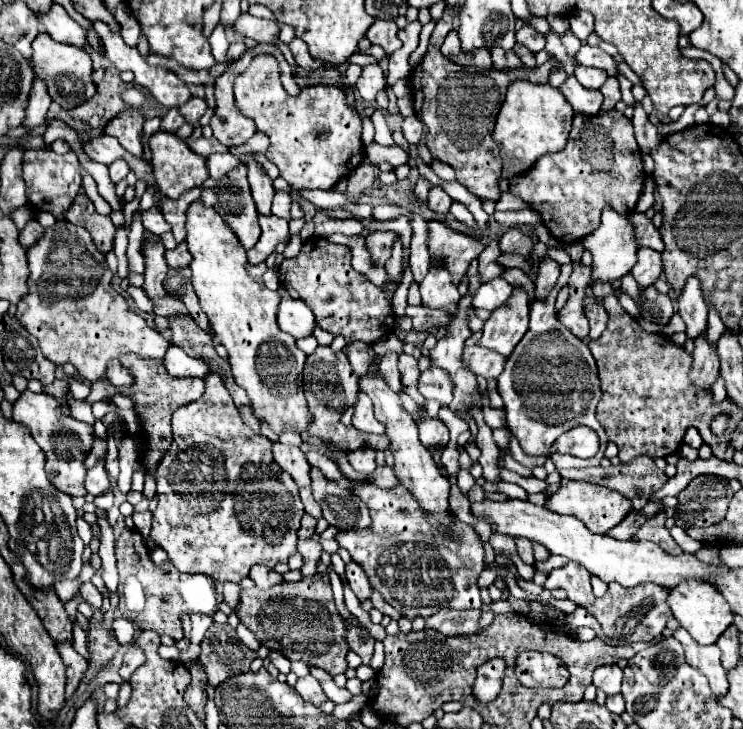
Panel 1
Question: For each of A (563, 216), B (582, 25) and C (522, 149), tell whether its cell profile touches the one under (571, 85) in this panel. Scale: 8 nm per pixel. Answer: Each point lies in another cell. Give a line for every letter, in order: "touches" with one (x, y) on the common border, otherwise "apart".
A: touches (584, 115)
B: apart
C: touches (567, 101)

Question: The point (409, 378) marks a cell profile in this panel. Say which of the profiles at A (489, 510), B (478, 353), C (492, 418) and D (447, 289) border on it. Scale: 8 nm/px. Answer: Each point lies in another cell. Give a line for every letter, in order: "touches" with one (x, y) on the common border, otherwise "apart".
A: apart
B: apart
C: apart
D: apart

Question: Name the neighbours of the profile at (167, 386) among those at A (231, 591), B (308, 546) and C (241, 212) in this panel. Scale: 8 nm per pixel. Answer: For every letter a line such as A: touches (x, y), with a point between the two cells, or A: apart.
A: apart
B: apart
C: apart

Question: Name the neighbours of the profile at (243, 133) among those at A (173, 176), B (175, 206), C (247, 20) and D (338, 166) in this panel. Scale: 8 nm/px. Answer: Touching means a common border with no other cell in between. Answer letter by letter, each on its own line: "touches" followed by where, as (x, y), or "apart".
A: apart
B: apart
C: touches (265, 43)
D: touches (234, 90)

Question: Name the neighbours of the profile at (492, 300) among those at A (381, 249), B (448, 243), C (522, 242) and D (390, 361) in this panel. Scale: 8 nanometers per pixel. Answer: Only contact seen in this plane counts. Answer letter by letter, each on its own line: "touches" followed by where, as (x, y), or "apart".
A: apart
B: apart
C: apart
D: apart

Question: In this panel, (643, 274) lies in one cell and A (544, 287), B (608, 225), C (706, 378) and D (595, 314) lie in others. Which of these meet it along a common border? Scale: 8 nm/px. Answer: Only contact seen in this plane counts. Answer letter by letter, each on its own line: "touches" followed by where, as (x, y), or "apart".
A: apart
B: touches (636, 259)
C: apart
D: apart

